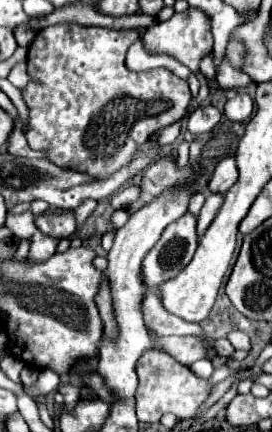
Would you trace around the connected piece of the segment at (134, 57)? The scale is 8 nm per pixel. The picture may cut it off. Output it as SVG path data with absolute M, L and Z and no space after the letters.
M139 39L139 41L135 41L131 45L131 51L127 53L127 67L131 71L147 71L147 69L155 69L155 67L165 67L165 69L171 69L173 73L177 73L183 79L187 79L189 73L191 73L175 57L171 57L167 53L151 53L151 51L147 51L143 47L143 39Z

